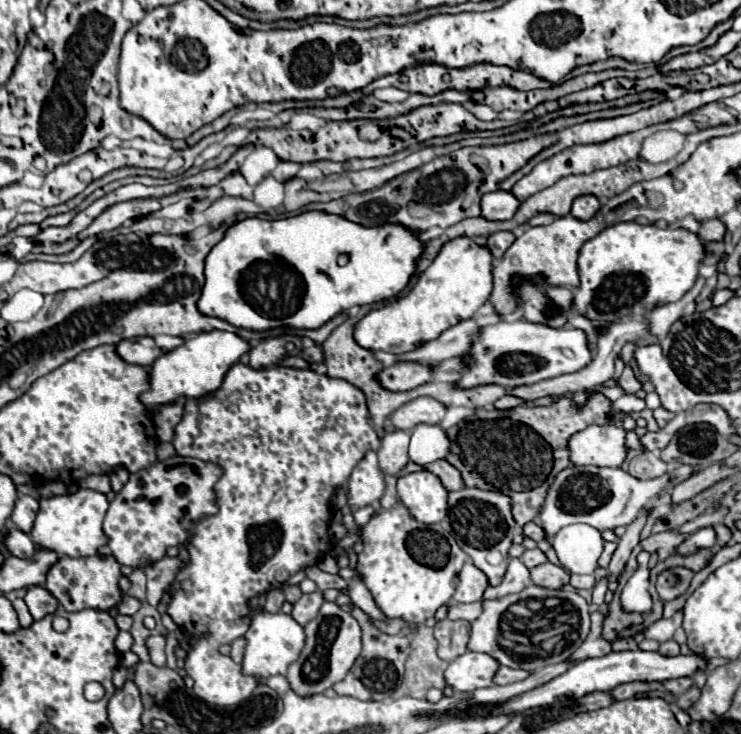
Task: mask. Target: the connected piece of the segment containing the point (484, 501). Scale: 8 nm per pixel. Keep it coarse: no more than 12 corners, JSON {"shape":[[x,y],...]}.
{"shape":[[451,491],[443,525],[499,585],[515,535],[509,497]]}

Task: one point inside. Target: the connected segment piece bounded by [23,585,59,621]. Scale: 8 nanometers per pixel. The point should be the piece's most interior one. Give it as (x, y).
(40, 603)

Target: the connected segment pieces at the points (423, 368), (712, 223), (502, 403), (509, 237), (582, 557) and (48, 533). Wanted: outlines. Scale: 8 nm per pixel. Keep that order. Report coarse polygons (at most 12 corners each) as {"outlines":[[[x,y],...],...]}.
{"outlines":[[[374,351],[384,364],[375,381],[387,391],[409,391],[431,381],[431,367],[395,361]],[[719,219],[701,223],[701,241],[721,241],[725,225]],[[509,393],[494,404],[497,409],[513,409],[525,401]],[[509,231],[485,237],[481,245],[491,251],[495,261],[515,239]],[[563,527],[551,545],[567,573],[593,573],[601,533]],[[107,495],[43,497],[30,534],[57,555],[107,545]]]}

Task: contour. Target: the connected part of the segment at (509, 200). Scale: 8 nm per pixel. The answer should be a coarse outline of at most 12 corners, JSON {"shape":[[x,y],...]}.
{"shape":[[509,191],[481,197],[481,217],[511,219],[521,203]]}

